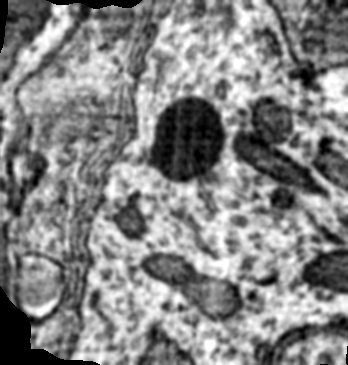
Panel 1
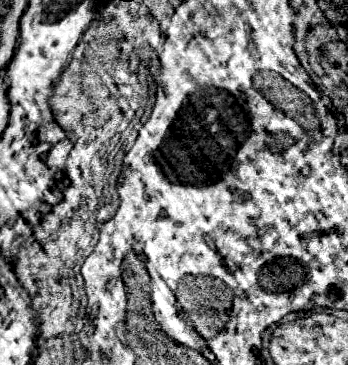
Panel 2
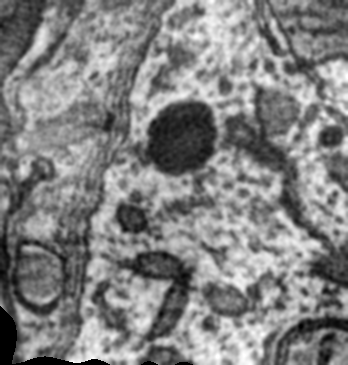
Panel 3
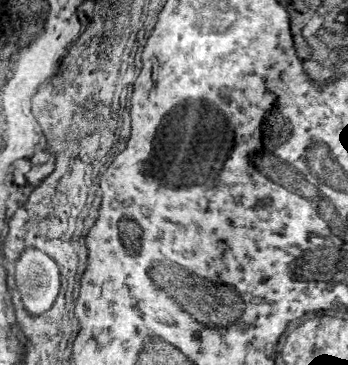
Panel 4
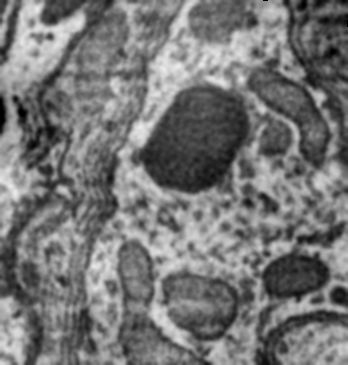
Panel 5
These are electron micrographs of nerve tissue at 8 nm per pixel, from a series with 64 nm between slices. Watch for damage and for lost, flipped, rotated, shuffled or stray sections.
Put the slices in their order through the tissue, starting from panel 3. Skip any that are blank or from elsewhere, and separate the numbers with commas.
3, 1, 4, 5, 2

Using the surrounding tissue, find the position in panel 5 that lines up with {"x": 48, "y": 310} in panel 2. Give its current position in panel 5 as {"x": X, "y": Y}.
{"x": 50, "y": 310}

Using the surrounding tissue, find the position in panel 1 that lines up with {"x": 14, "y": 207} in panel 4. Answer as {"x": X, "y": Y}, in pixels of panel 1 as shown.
{"x": 10, "y": 212}

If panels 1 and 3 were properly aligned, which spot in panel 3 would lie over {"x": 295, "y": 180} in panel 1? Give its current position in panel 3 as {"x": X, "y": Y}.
{"x": 292, "y": 178}

